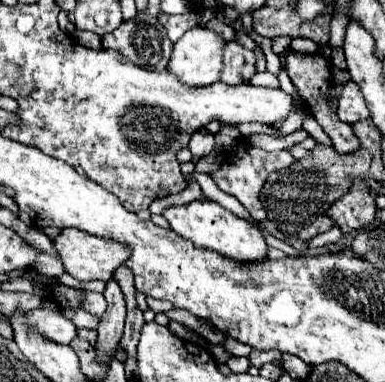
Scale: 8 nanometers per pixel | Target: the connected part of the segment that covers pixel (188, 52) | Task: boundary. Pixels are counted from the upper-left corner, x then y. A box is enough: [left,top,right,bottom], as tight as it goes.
[168,27,224,87]

